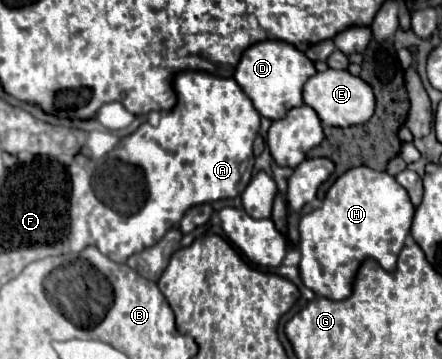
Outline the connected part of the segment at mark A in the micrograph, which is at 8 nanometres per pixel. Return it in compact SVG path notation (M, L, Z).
M199 70L179 72L173 88L177 92L177 104L173 110L163 112L157 128L145 122L131 136L125 136L107 158L87 160L85 156L77 156L69 166L73 184L69 244L73 252L91 244L113 262L127 262L133 252L153 246L171 228L167 220L177 224L187 208L221 198L235 198L245 190L253 172L253 140L259 132L259 112L251 98L235 78L221 78Z

